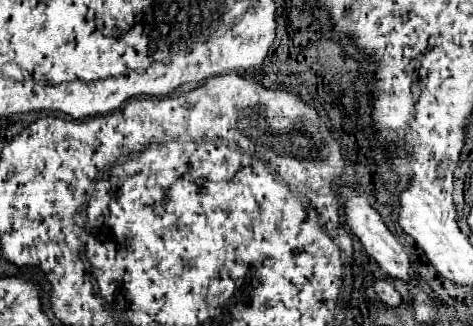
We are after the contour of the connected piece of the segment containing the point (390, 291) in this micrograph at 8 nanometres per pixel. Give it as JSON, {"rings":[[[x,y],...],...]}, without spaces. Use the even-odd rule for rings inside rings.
{"rings":[[[376,280],[374,282],[374,290],[378,294],[378,298],[388,304],[388,306],[398,306],[402,302],[400,294],[394,290],[394,286],[388,282],[388,280]]]}

